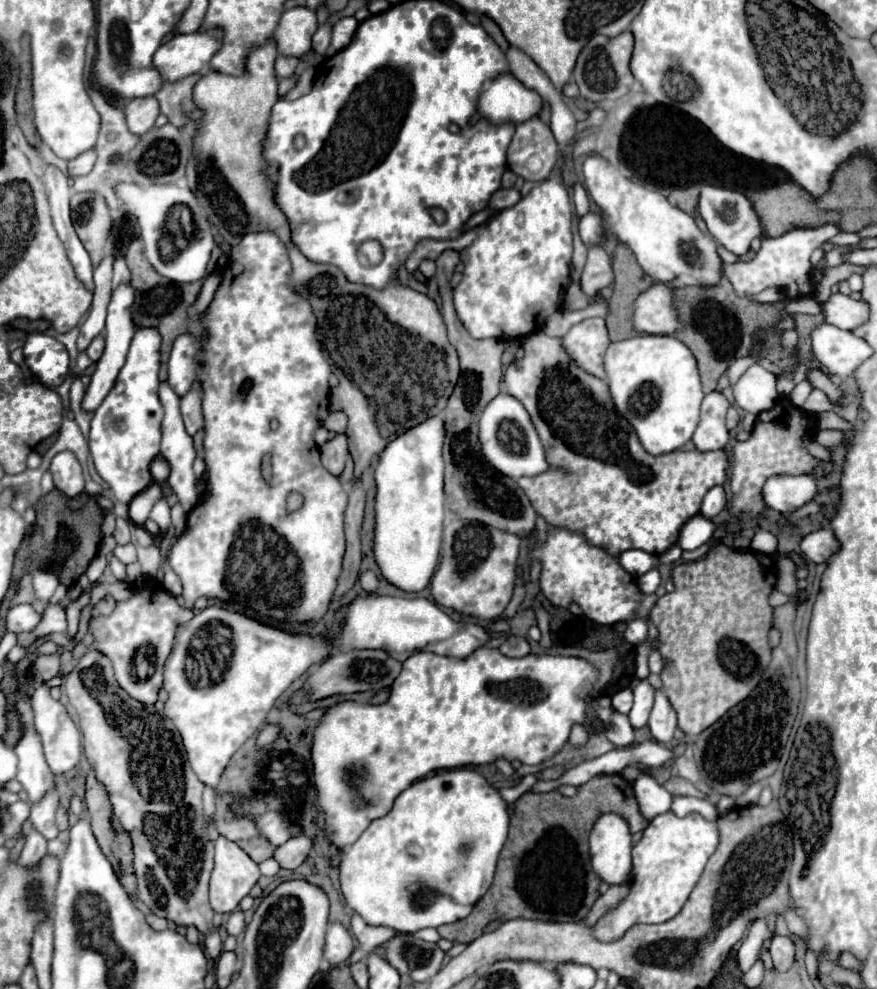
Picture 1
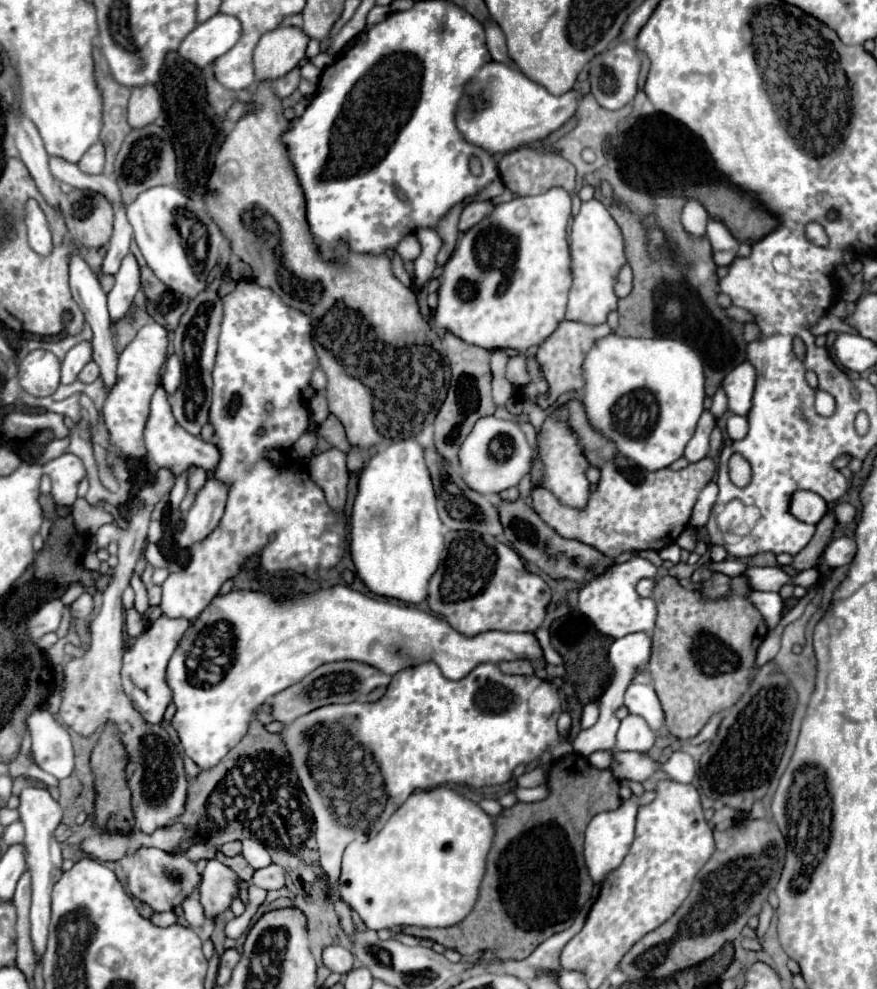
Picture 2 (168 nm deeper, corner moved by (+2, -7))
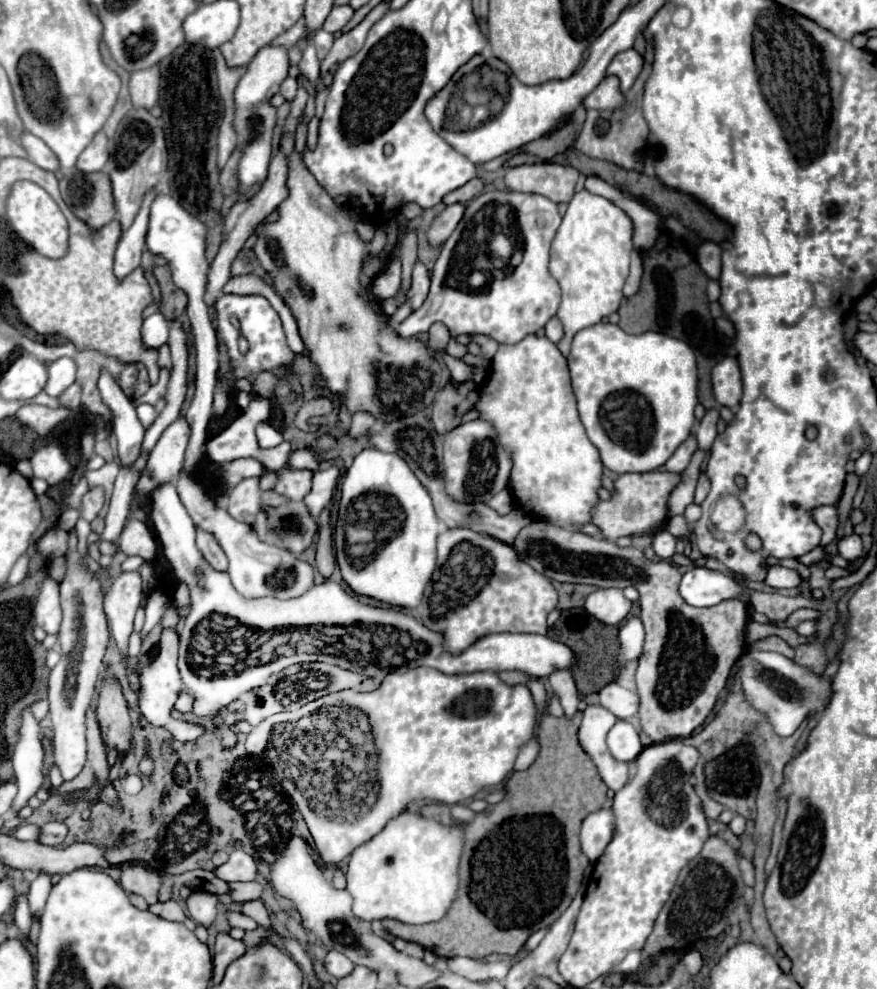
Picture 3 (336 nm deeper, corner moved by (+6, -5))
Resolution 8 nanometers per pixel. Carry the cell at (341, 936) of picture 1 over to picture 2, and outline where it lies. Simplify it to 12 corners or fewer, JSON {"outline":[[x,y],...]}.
{"outline":[[341,945],[323,951],[323,963],[333,973],[349,973],[353,955]]}

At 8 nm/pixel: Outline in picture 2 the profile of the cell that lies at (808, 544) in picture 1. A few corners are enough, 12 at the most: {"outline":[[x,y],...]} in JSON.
{"outline":[[839,537],[825,549],[829,567],[849,565],[857,545],[851,537]]}

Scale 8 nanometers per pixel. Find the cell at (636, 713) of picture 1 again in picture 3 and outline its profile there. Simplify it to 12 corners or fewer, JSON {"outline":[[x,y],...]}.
{"outline":[[619,719],[607,745],[619,761],[633,761],[643,751],[637,729]]}

